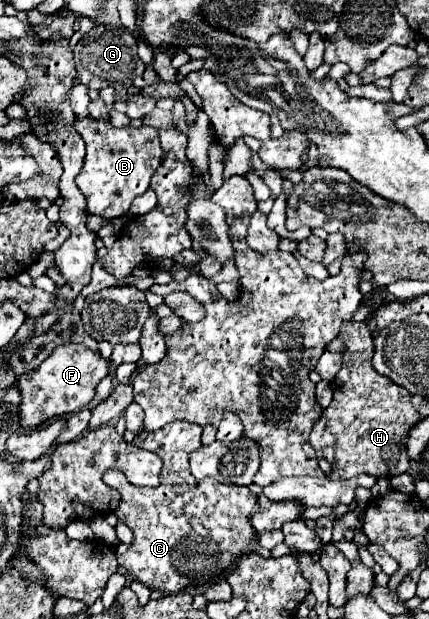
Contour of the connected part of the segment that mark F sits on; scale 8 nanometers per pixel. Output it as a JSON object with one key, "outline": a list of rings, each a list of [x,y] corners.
{"outline":[[[61,345],[51,353],[37,369],[19,377],[19,391],[23,395],[21,409],[19,409],[19,425],[25,431],[35,429],[47,419],[75,413],[83,407],[87,407],[95,397],[95,385],[109,375],[109,359],[105,359],[101,353],[95,353],[87,349],[85,345]]]}

